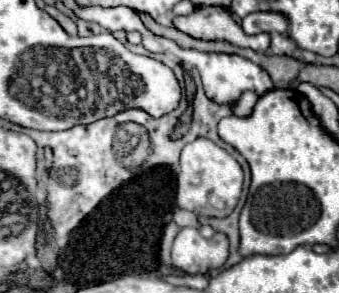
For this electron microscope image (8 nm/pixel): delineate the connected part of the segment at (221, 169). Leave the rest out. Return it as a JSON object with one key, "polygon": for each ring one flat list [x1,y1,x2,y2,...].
{"polygon":[[197,138,181,150,179,160,179,176,177,176,177,196,175,202,179,208,195,212,199,216,215,216,225,218,237,206,243,188,243,170,239,162,219,148,215,142,207,138]]}

